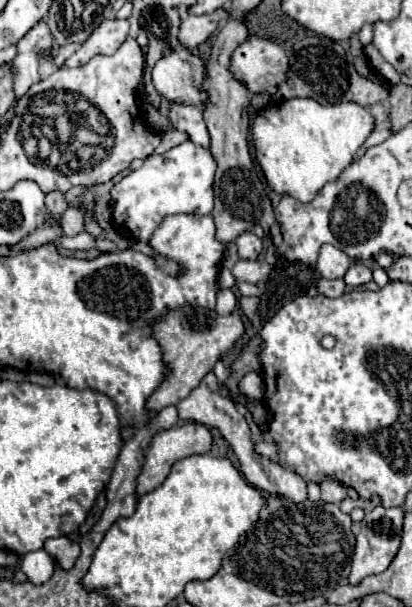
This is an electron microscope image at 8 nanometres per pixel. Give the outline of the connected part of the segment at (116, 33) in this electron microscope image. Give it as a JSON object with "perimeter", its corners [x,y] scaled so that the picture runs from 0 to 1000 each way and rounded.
{"perimeter":[[[250,33],[240,46],[197,72],[197,79],[167,92],[148,112],[182,112],[211,105],[231,89],[274,89],[289,72],[308,63],[313,36],[308,33]]]}

